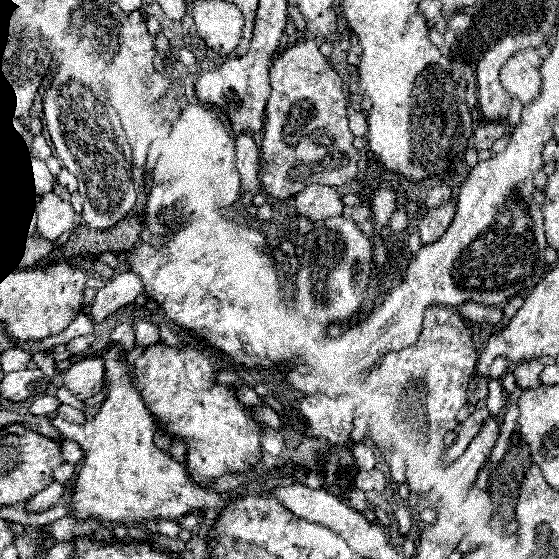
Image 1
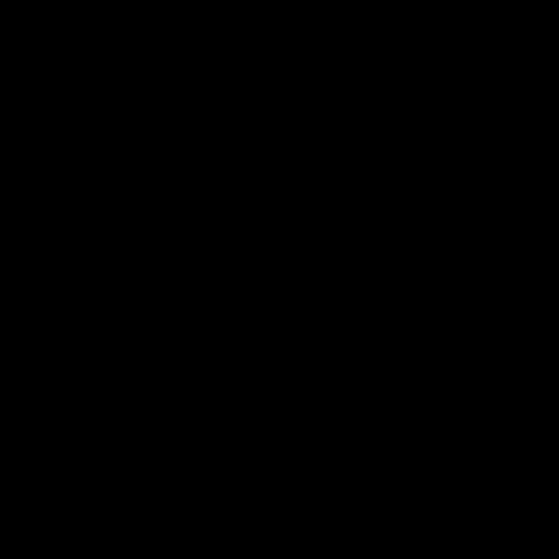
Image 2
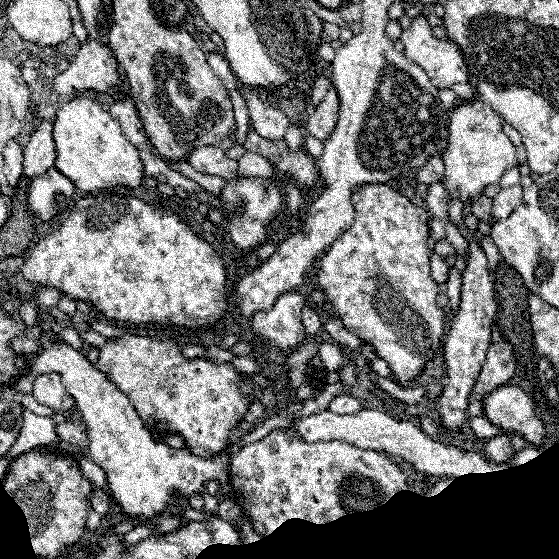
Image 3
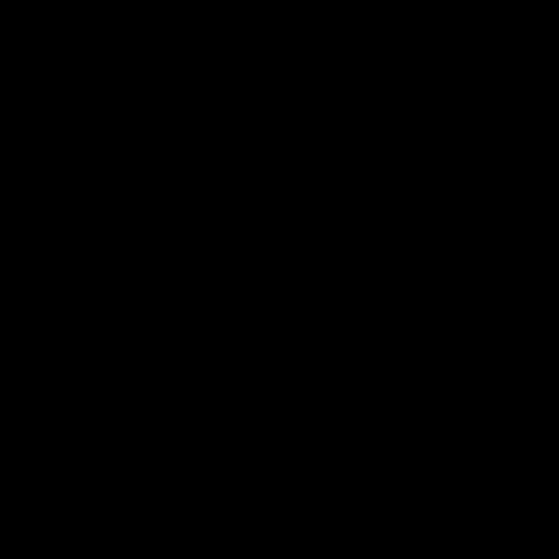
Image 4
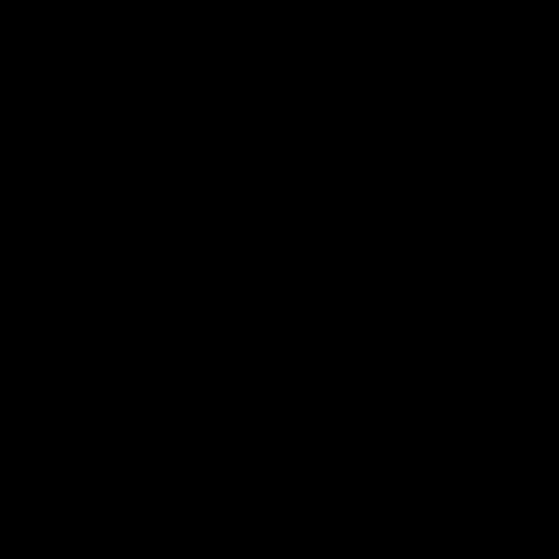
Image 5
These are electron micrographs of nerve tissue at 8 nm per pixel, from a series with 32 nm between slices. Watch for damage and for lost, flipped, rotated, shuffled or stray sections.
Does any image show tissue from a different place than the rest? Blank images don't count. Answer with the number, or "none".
none

